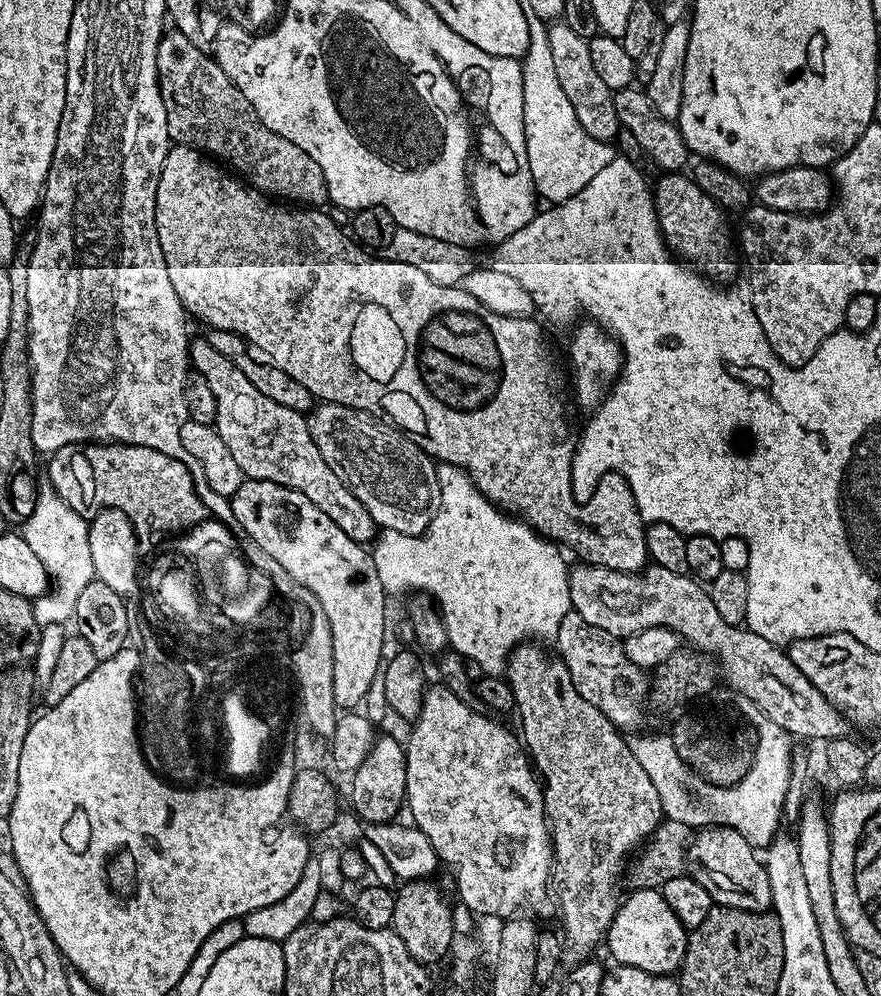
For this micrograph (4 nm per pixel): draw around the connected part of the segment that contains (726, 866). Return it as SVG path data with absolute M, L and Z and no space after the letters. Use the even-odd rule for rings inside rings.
M704 827L699 829L692 837L692 844L688 847L687 871L710 894L710 898L725 908L737 908L743 912L768 912L772 907L772 895L770 894L770 878L765 861L758 857L757 849L752 848L750 842L742 838L738 830L728 827Z

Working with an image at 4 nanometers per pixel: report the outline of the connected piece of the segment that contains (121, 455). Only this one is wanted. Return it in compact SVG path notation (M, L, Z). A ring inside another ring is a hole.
M89 442L83 444L67 444L58 449L57 452L51 453L48 464L48 480L51 491L60 496L64 502L70 505L79 516L91 518L96 516L104 508L117 508L122 510L122 514L126 514L126 518L130 518L132 529L136 531L137 537L156 536L159 532L180 532L183 528L188 528L191 524L200 524L204 519L209 519L210 513L208 507L202 502L202 498L198 498L198 494L194 490L194 482L190 478L190 474L182 470L182 466L174 458L170 458L166 454L162 454L153 448L146 446L138 446L137 444L118 444L115 442Z

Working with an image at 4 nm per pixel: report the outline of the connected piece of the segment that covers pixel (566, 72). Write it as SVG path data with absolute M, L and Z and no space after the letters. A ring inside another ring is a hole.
M556 22L548 28L548 41L550 51L554 53L554 71L558 73L558 83L566 93L570 106L574 106L574 114L578 114L582 130L586 130L586 134L590 134L590 138L595 140L615 141L621 126L618 114L614 114L613 93L594 70L594 62L590 62L588 40L574 34L574 30L570 30L570 26L566 26L563 22Z

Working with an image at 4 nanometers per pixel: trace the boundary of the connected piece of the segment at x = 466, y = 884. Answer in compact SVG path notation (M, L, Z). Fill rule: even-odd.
M443 684L427 687L422 698L421 712L413 723L413 730L409 740L406 740L406 808L412 811L411 823L420 828L422 834L426 834L439 859L452 871L456 879L456 892L459 903L465 904L477 917L500 916L499 918L511 918L521 914L536 914L540 907L550 900L550 881L554 857L552 854L552 833L548 822L548 813L544 810L544 789L537 773L534 771L531 759L525 750L521 739L516 737L502 725L490 720L489 715L482 715L474 708L462 702L457 695Z

